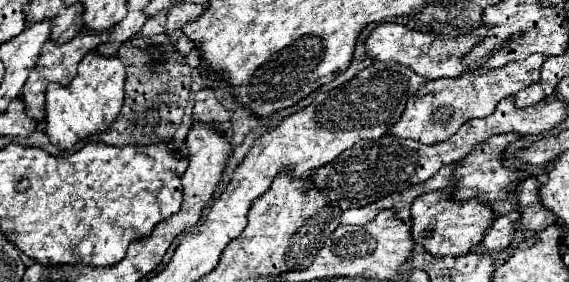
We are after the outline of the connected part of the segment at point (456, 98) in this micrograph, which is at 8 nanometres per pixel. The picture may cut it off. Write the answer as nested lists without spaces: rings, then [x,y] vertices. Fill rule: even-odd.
[[[531,55],[523,61],[513,61],[499,69],[483,69],[483,73],[469,73],[465,77],[429,81],[425,89],[421,87],[417,95],[413,95],[407,101],[401,119],[387,131],[387,135],[395,135],[399,139],[415,139],[425,145],[447,141],[469,119],[491,115],[501,99],[515,95],[525,87],[537,83],[541,77],[541,65],[543,57]]]

